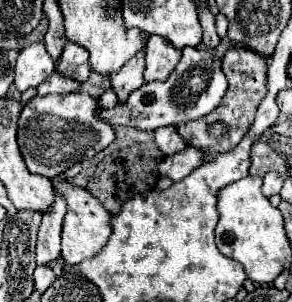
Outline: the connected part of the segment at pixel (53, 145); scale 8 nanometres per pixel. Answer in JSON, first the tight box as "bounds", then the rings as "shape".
{"bounds":[18,93,114,179],"shape":[[[68,93],[68,95],[36,95],[30,99],[18,117],[18,147],[28,171],[54,179],[64,169],[80,163],[88,157],[94,157],[104,147],[114,141],[114,131],[110,123],[98,121],[94,109],[98,99],[86,93]]]}

